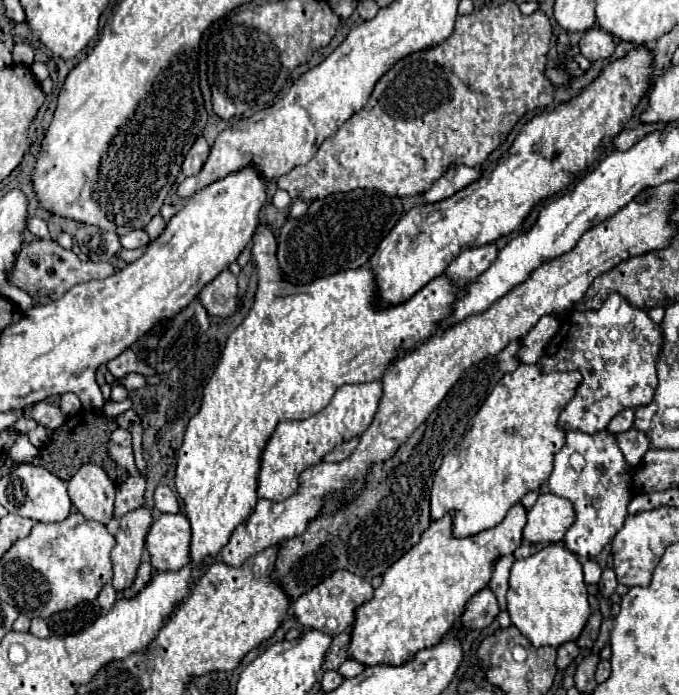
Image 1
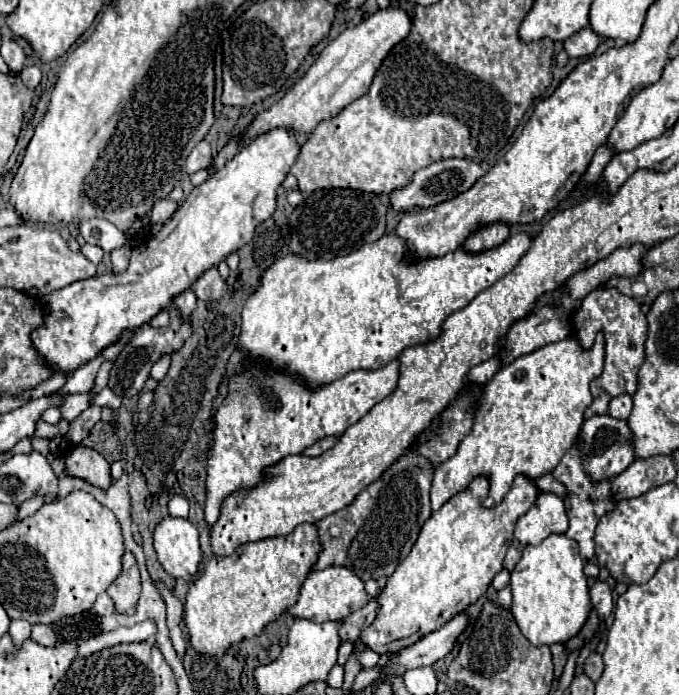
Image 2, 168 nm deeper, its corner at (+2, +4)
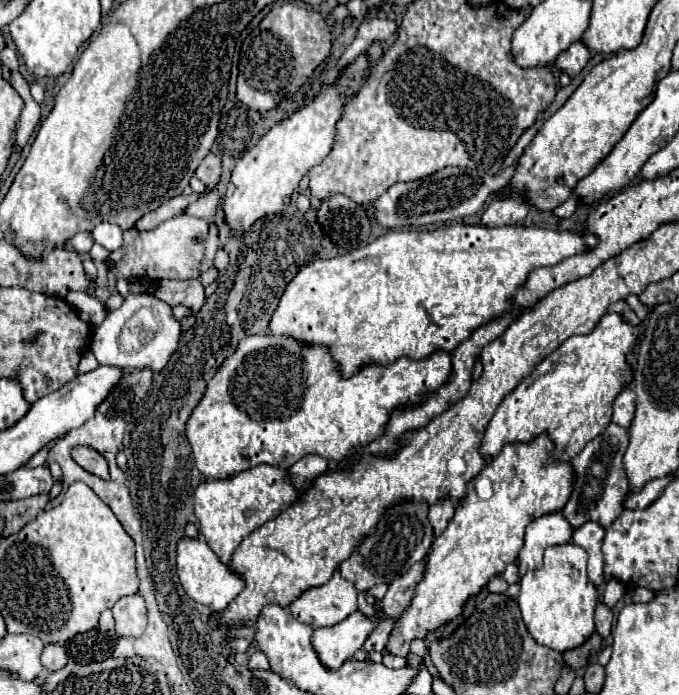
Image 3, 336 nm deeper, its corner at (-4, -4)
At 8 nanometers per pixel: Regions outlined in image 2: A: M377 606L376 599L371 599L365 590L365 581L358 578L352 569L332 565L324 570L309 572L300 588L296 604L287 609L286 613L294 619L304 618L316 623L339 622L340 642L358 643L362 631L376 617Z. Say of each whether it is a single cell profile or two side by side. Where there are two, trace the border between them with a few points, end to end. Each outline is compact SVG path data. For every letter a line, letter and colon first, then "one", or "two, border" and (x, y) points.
A: two, border (371, 599), (362, 607), (352, 611), (339, 623)

